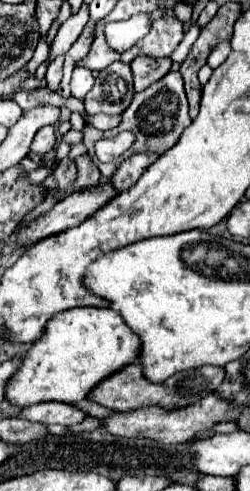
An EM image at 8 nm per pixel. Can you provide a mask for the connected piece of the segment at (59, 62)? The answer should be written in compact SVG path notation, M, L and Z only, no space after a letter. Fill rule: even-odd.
M58 55L56 59L50 61L48 71L46 71L46 79L48 79L48 87L52 91L56 91L60 87L62 81L62 65L64 65L64 55Z

